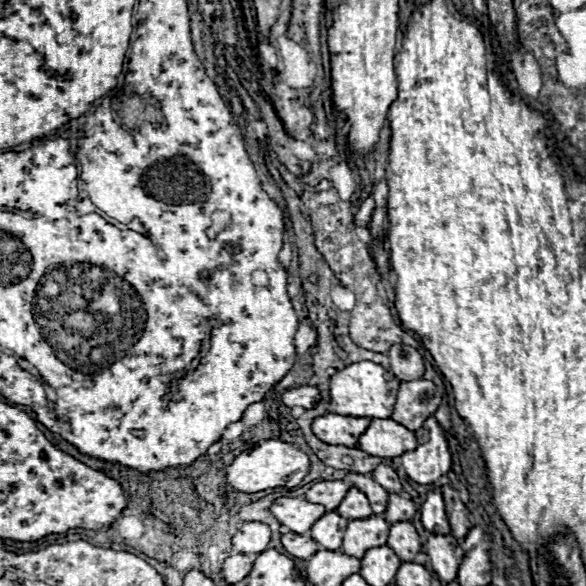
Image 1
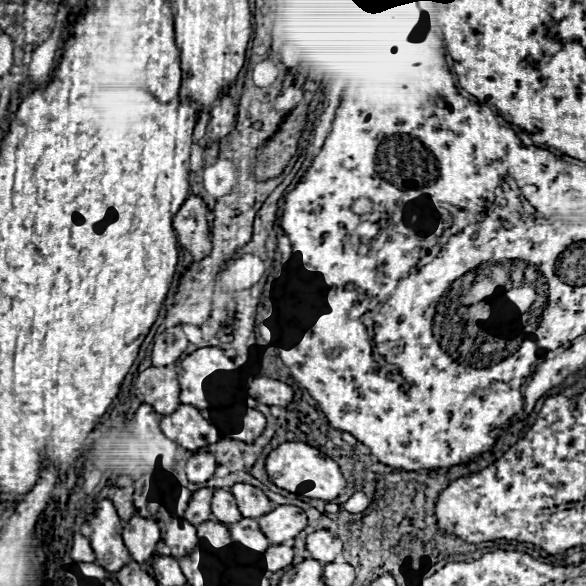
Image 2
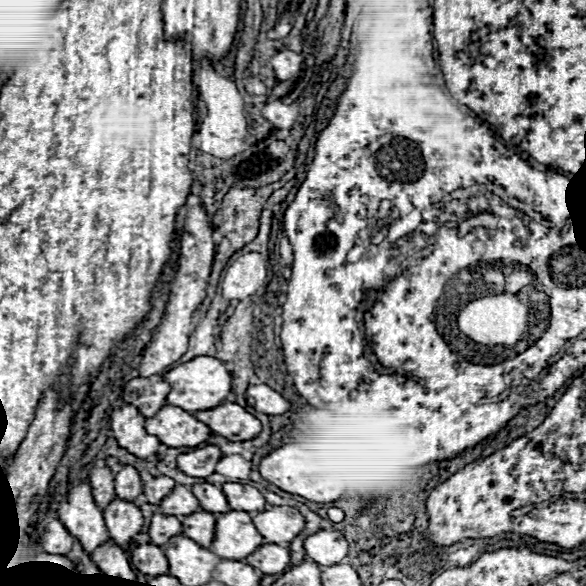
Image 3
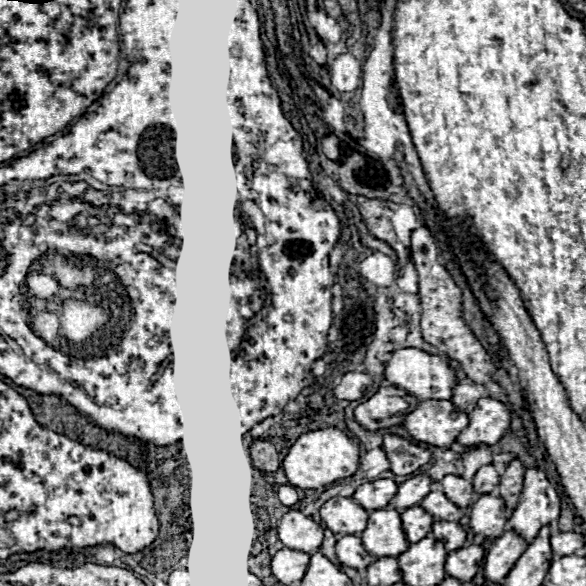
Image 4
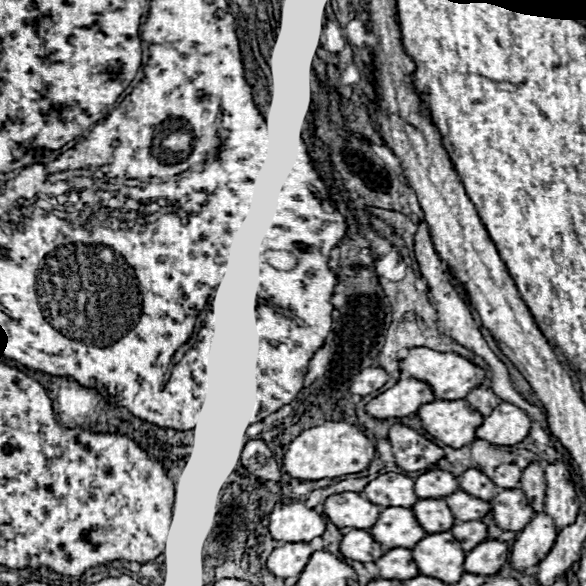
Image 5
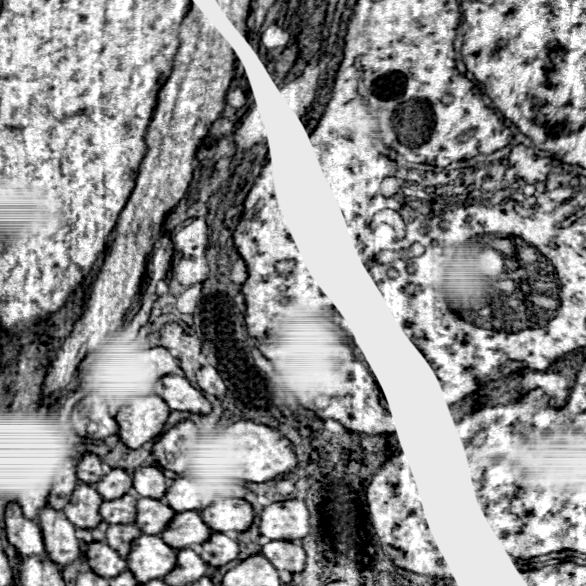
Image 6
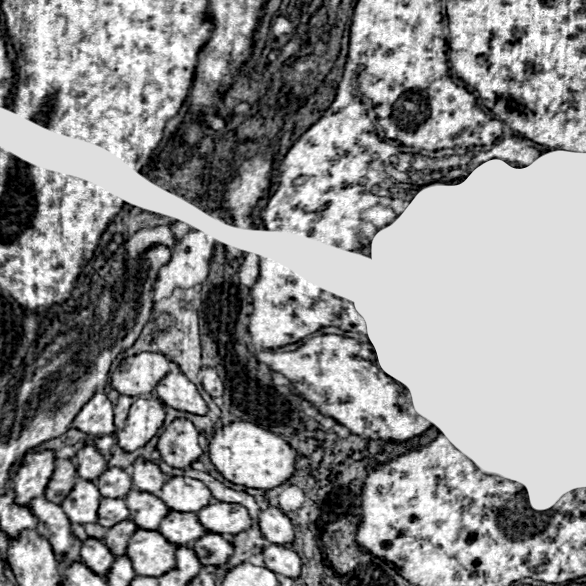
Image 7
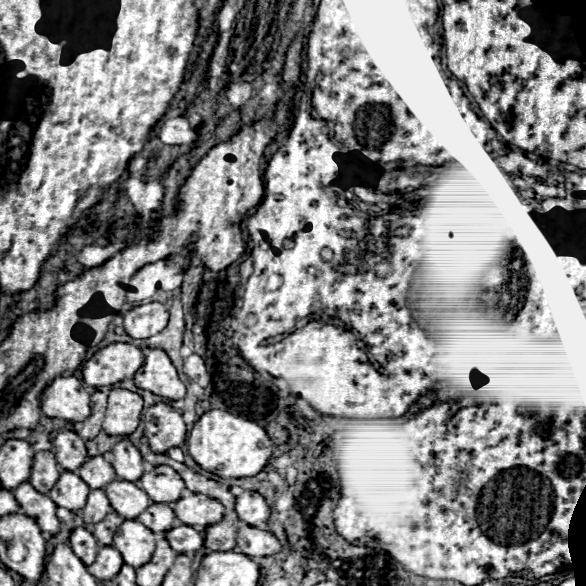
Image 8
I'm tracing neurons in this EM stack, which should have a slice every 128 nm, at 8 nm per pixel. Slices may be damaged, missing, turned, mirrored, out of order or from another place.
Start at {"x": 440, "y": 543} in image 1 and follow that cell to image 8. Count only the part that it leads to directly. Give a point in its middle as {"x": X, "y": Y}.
{"x": 71, "y": 492}

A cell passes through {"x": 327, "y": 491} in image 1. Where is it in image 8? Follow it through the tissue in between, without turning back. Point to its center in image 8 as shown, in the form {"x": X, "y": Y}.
{"x": 165, "y": 485}

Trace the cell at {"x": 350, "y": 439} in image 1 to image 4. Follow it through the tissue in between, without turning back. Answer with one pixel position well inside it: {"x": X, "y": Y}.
{"x": 388, "y": 407}

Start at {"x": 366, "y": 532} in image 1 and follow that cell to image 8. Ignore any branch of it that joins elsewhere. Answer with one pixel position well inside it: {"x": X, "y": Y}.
{"x": 126, "y": 498}

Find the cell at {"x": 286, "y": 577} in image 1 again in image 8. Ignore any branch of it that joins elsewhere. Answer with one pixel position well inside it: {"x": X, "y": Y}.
{"x": 227, "y": 578}

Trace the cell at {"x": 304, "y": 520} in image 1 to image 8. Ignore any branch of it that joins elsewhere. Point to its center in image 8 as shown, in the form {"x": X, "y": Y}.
{"x": 194, "y": 509}

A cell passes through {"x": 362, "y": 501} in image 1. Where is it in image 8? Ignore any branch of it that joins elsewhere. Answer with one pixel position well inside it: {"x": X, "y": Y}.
{"x": 128, "y": 465}

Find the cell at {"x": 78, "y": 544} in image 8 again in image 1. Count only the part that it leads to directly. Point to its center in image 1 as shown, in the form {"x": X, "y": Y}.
{"x": 413, "y": 580}

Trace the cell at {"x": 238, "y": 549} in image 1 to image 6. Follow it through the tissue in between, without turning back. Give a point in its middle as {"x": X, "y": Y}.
{"x": 289, "y": 520}

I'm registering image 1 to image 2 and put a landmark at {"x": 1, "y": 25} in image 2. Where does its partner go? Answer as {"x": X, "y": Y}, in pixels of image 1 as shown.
{"x": 566, "y": 20}

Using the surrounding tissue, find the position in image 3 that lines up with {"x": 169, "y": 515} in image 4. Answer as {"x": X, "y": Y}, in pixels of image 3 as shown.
{"x": 398, "y": 524}

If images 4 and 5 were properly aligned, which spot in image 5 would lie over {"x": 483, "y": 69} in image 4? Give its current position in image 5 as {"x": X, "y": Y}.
{"x": 483, "y": 76}

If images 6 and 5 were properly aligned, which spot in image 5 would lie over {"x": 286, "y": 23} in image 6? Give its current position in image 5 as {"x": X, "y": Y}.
{"x": 327, "y": 28}

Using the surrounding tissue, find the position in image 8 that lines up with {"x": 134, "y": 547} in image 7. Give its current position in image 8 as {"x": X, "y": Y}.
{"x": 127, "y": 544}

